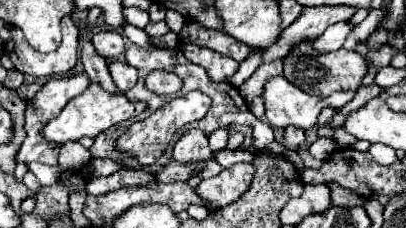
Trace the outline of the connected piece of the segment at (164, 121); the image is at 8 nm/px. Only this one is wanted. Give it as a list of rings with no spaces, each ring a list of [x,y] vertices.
[[[199,90],[187,92],[185,96],[177,96],[177,98],[169,100],[169,102],[165,102],[159,110],[155,110],[155,112],[153,112],[149,118],[145,118],[143,122],[135,122],[135,124],[117,140],[117,148],[123,150],[123,152],[133,154],[133,156],[139,160],[139,164],[153,164],[153,162],[157,162],[157,160],[163,156],[167,144],[173,140],[173,134],[175,134],[181,126],[185,126],[187,122],[197,122],[197,120],[201,120],[201,118],[207,114],[209,106],[211,106],[211,98],[209,98],[207,94],[203,94],[203,92],[199,92]]]

